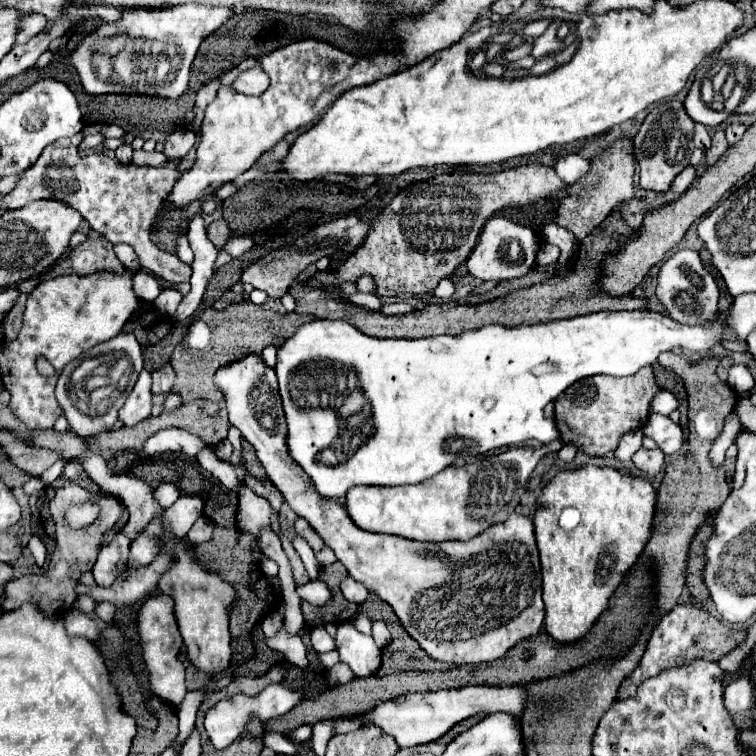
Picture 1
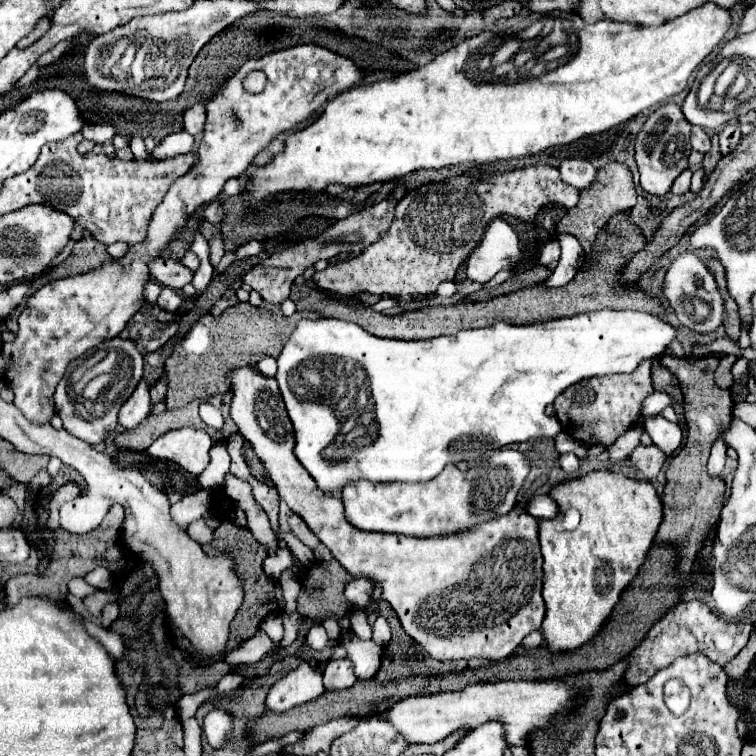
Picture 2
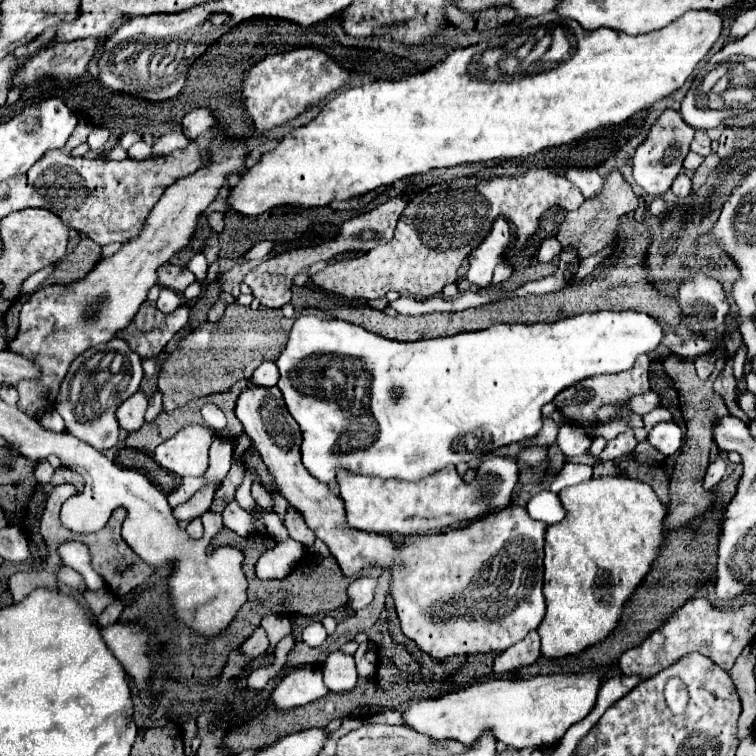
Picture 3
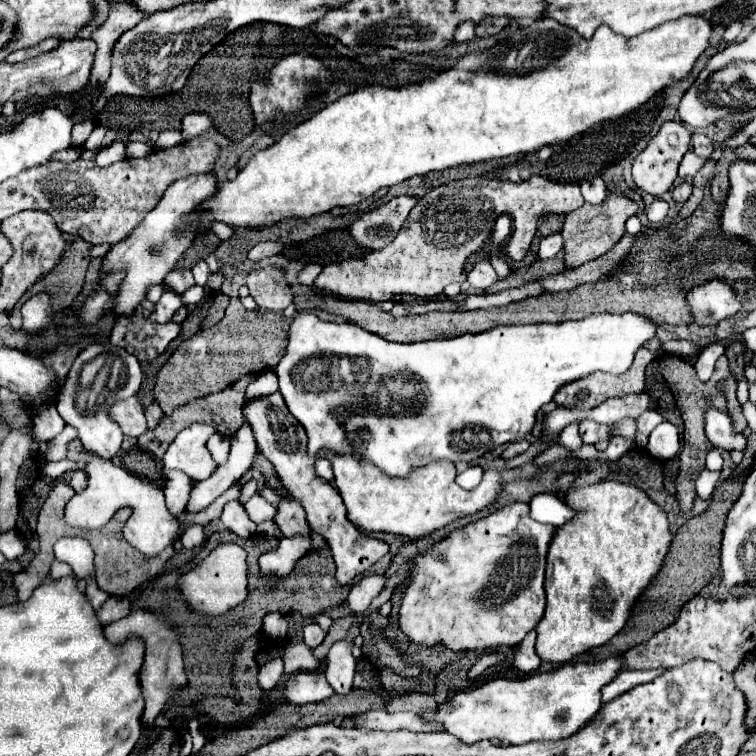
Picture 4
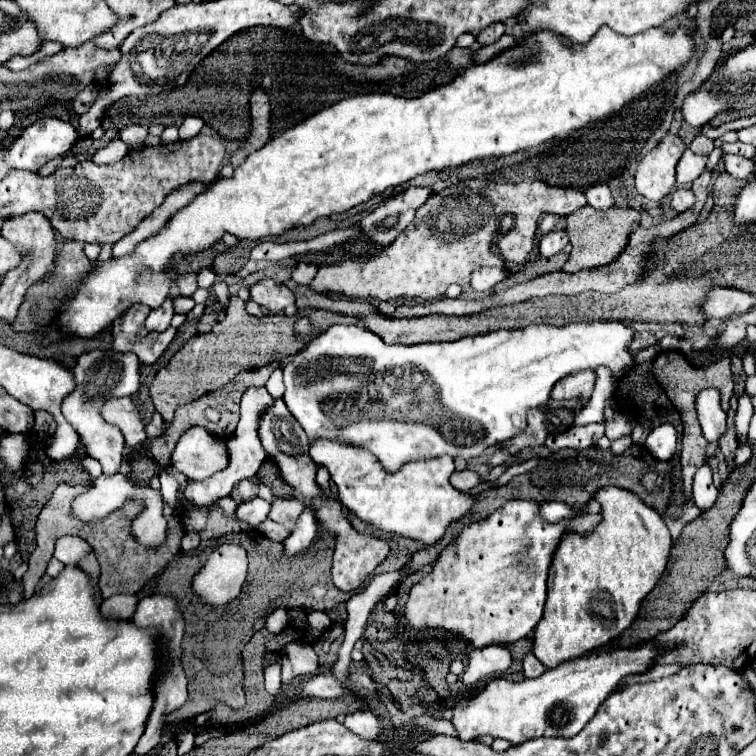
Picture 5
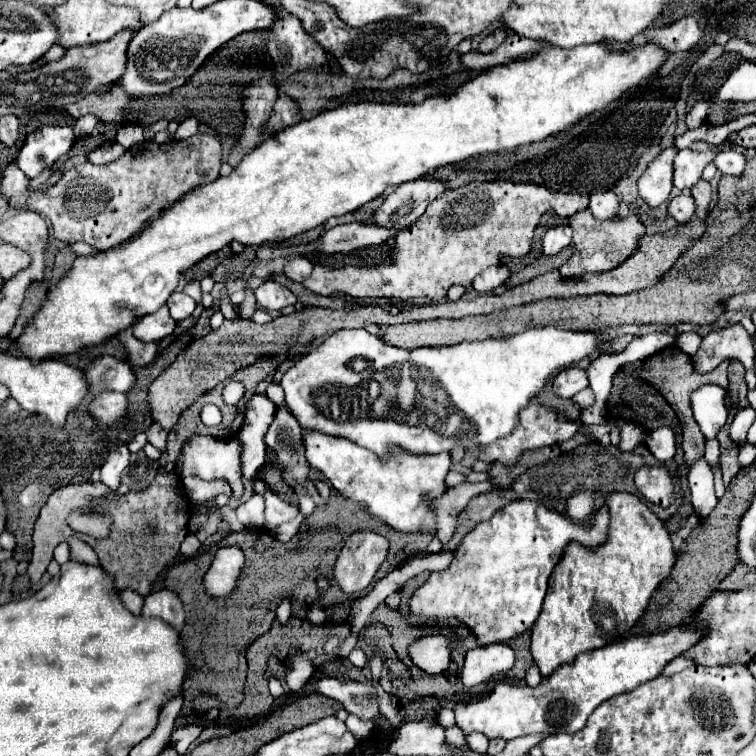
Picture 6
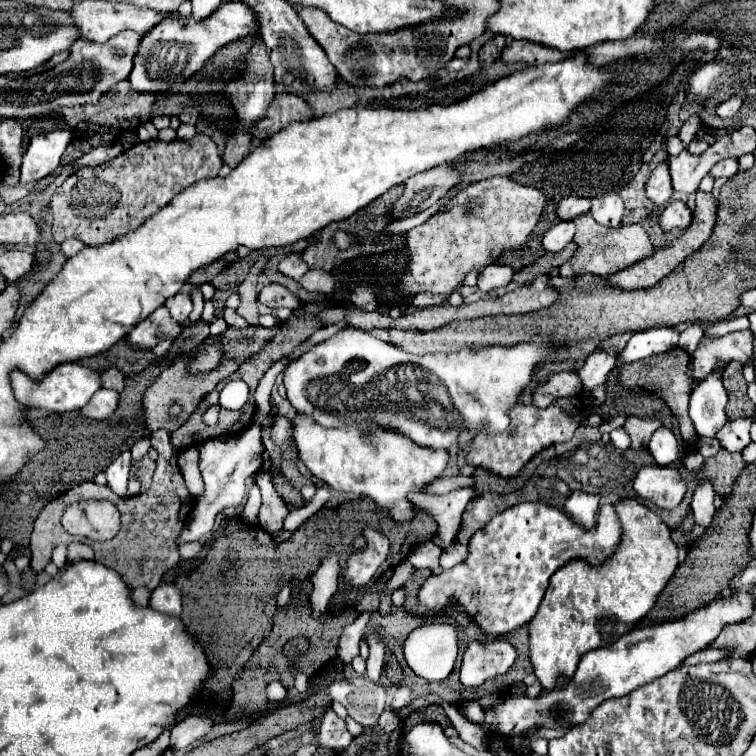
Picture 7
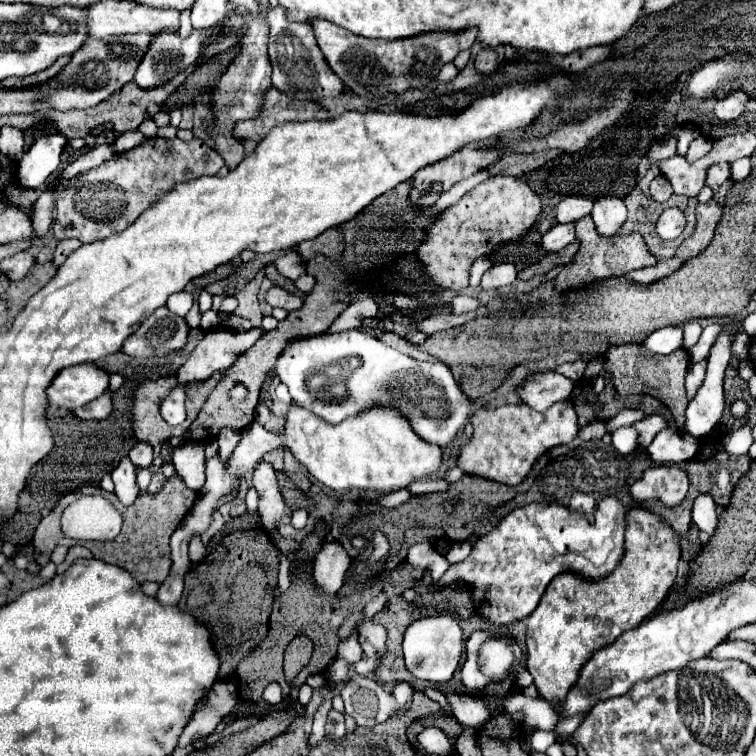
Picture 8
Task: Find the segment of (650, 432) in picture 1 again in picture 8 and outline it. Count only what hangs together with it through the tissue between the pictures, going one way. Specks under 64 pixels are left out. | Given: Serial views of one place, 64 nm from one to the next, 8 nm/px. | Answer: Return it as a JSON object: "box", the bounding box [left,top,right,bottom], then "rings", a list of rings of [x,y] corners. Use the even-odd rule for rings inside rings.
{"box":[646,428,698,464],"rings":[[[664,428],[654,436],[652,444],[646,450],[656,464],[674,464],[692,460],[698,454],[698,448],[698,438],[688,436],[686,432],[674,432],[670,428]]]}

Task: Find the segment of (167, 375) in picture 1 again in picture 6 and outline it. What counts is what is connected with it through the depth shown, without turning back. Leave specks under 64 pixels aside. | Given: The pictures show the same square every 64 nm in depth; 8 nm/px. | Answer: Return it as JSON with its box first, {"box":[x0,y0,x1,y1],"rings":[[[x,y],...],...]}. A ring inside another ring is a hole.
{"box":[146,422,168,450],"rings":[[[152,422],[150,428],[146,428],[146,436],[148,436],[148,442],[150,442],[152,446],[156,446],[158,450],[162,450],[162,448],[166,446],[166,436],[168,436],[168,432],[166,432],[164,428],[160,428],[160,424]]]}

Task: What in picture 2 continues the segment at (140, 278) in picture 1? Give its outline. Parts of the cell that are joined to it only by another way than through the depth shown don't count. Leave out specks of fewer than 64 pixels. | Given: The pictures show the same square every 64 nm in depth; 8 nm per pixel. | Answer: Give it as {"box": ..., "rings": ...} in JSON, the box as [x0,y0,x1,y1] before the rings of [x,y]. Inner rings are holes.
{"box":[144,280,162,302],"rings":[[[149,280],[144,286],[144,300],[146,302],[156,302],[156,298],[162,292],[162,286],[155,280]]]}

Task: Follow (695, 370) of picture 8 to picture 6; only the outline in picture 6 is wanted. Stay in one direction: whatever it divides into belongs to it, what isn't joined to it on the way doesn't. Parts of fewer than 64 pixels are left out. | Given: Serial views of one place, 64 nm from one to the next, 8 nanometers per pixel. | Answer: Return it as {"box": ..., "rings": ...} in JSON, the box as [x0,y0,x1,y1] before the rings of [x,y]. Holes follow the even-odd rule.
{"box":[694,322,754,372],"rings":[[[732,322],[728,328],[710,332],[702,338],[702,344],[694,356],[694,368],[698,372],[714,370],[722,360],[736,358],[746,370],[754,368],[753,337],[740,322]]]}

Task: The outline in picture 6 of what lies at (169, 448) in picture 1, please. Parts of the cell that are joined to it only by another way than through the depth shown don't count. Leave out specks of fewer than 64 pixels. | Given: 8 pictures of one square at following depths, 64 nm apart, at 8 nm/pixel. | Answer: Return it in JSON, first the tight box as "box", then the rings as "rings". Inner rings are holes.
{"box":[176,436,244,506],"rings":[[[190,436],[180,450],[178,462],[176,462],[176,474],[178,476],[196,476],[196,478],[204,478],[204,480],[214,480],[214,478],[226,478],[232,486],[232,496],[218,496],[212,502],[208,502],[210,506],[224,506],[228,504],[232,498],[240,498],[244,494],[244,486],[242,486],[242,474],[240,474],[240,444],[238,440],[230,438],[214,438],[214,436]]]}

